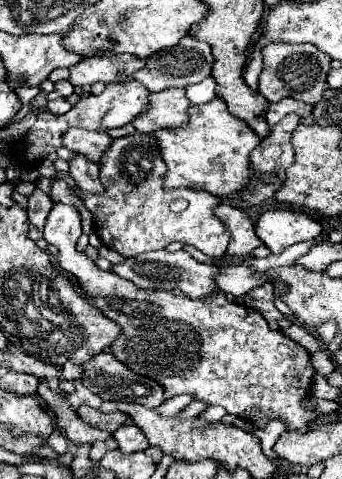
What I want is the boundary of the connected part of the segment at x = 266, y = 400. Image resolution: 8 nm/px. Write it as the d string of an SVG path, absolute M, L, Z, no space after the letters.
M54 203L42 233L50 245L60 249L60 267L72 273L82 289L94 297L96 307L122 327L122 337L112 347L114 357L128 369L160 381L166 389L166 399L190 393L208 405L222 405L230 415L244 419L254 419L246 411L260 407L260 415L270 415L272 419L282 417L288 429L300 433L316 421L318 415L302 403L310 393L310 383L316 373L308 351L282 331L270 329L268 321L256 309L230 303L224 295L190 299L178 293L178 289L140 289L116 273L98 269L86 255L76 251L82 225L74 205Z

